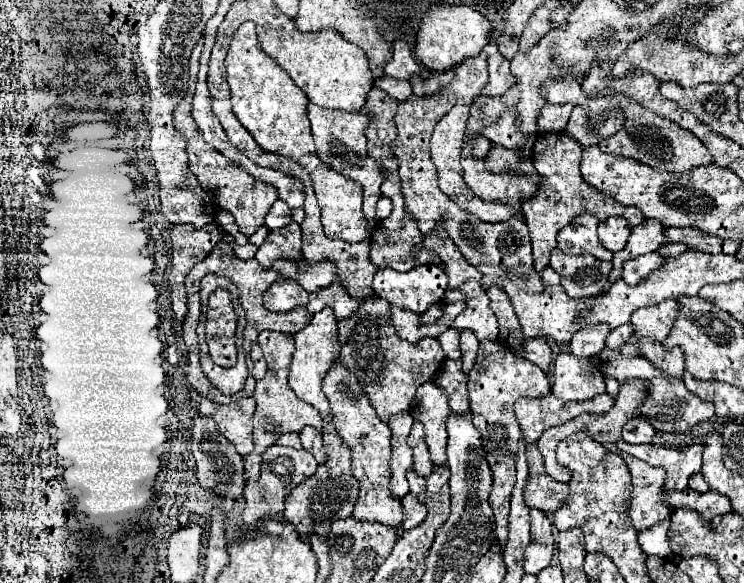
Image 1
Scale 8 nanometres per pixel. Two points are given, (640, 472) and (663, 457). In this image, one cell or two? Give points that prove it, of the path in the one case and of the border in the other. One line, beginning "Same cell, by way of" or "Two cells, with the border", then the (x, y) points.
Two cells, with the border (620, 452), (636, 455), (639, 460), (645, 461), (651, 466), (664, 468), (666, 472), (664, 487)

